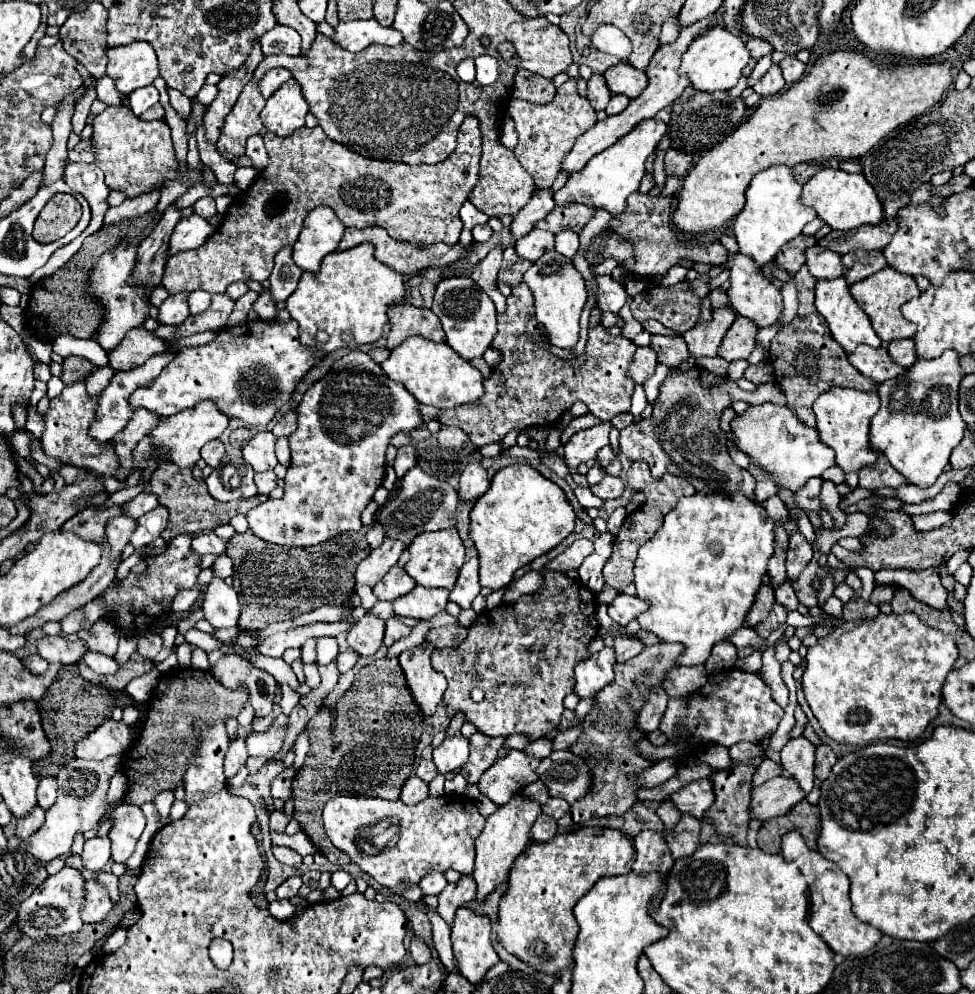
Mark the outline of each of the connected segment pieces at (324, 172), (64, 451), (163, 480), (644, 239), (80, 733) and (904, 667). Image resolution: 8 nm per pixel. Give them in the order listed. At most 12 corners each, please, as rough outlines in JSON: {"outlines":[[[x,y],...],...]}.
{"outlines":[[[320,127],[264,135],[268,167],[170,295],[264,281],[304,217],[400,241],[460,239],[482,133],[436,165],[362,157]],[[84,381],[50,401],[48,457],[114,475],[114,445],[88,437],[98,397]],[[160,461],[150,493],[168,509],[166,541],[210,533],[266,499],[214,501],[192,469]],[[632,193],[584,259],[616,259],[634,277],[682,259],[722,265],[720,241],[678,241],[672,197]],[[76,665],[56,675],[38,701],[56,777],[74,743],[114,709],[108,689],[82,679]],[[916,613],[840,623],[802,689],[838,743],[914,741],[952,637]]]}

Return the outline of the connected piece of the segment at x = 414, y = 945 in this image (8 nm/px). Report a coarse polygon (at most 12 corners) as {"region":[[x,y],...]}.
{"region":[[412,937],[410,955],[416,963],[432,957],[430,947],[420,937]]}

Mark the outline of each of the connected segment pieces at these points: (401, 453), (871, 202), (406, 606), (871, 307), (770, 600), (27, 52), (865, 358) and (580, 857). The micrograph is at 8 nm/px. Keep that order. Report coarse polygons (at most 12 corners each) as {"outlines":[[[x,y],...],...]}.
{"outlines":[[[404,445],[398,449],[394,471],[404,477],[408,469],[416,465],[414,445]],[[822,169],[804,205],[832,229],[878,225],[882,203],[862,173]],[[416,585],[394,601],[400,617],[432,619],[444,611],[448,589]],[[892,267],[850,287],[884,343],[916,325],[900,307],[920,295],[912,277]],[[762,585],[744,619],[746,627],[764,621],[774,605],[774,591]],[[46,25],[38,27],[30,42],[24,47],[24,61],[34,58],[37,44],[44,37]],[[860,345],[848,361],[876,383],[904,375],[884,347]],[[582,827],[532,841],[498,941],[536,971],[572,967],[576,901],[630,873],[632,839]]]}

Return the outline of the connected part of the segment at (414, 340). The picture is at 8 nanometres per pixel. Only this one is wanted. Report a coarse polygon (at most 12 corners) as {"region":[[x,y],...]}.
{"region":[[410,337],[380,363],[422,405],[482,397],[482,375],[446,343]]}

